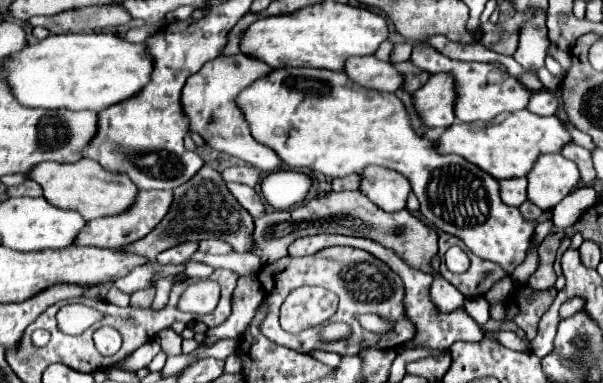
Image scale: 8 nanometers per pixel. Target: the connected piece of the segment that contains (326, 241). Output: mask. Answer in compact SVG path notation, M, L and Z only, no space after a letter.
M315 234L315 236L307 236L307 238L299 238L295 240L291 246L289 246L289 254L291 256L311 256L327 246L350 246L353 248L361 248L361 250L367 250L371 252L373 256L377 256L379 260L383 260L393 272L397 272L401 278L403 278L403 284L405 284L405 308L407 308L407 316L411 320L415 320L415 326L417 326L417 334L411 342L407 342L407 348L419 348L419 346L425 346L425 348L439 348L439 350L445 350L449 348L453 342L457 340L469 340L469 342L481 342L483 334L481 334L481 328L479 324L465 312L465 308L457 308L453 312L437 312L431 304L431 298L429 298L429 288L431 288L431 282L433 282L433 276L425 274L425 272L419 272L417 268L411 268L409 264L405 264L405 260L401 256L395 256L393 250L377 244L375 240L369 240L369 238L357 238L357 236L339 236L339 234Z

